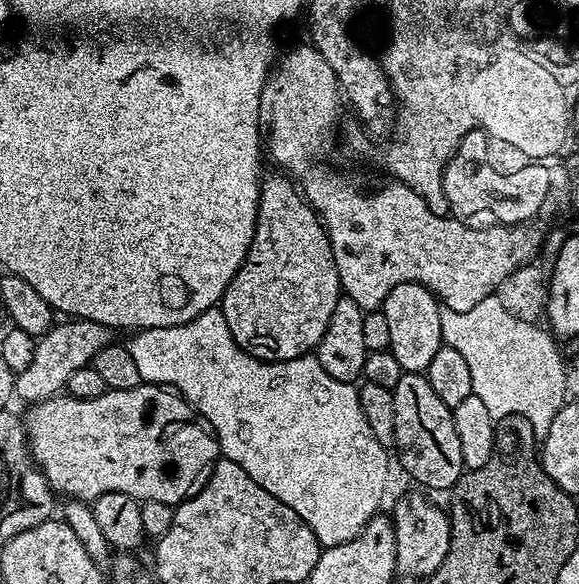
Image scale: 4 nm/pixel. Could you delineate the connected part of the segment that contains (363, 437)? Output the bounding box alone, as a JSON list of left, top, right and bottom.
[127,307,391,547]

